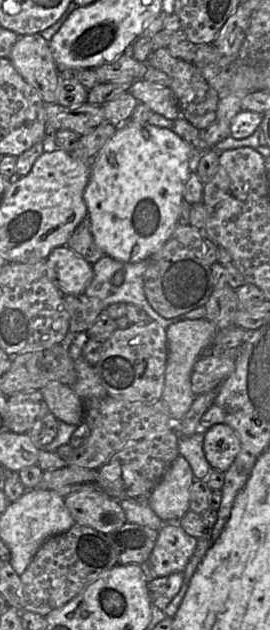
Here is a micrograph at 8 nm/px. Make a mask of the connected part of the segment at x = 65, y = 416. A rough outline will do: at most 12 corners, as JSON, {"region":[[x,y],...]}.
{"region":[[51,381],[39,391],[58,421],[83,422],[82,399]]}

